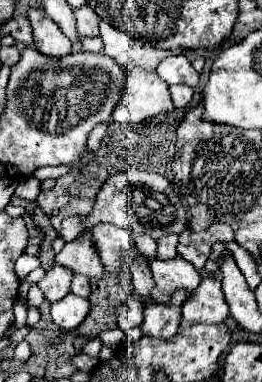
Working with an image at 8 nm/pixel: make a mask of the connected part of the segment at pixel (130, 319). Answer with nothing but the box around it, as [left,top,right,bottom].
[117,293,143,333]

